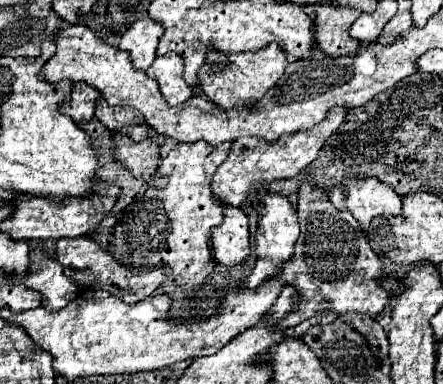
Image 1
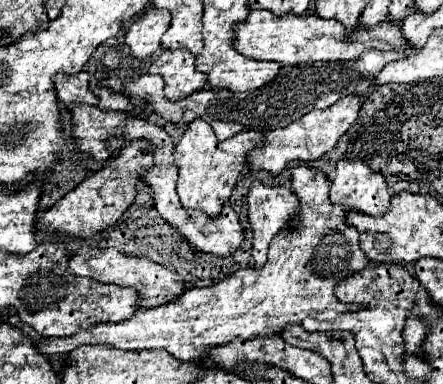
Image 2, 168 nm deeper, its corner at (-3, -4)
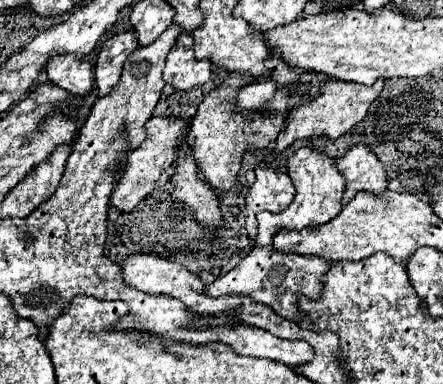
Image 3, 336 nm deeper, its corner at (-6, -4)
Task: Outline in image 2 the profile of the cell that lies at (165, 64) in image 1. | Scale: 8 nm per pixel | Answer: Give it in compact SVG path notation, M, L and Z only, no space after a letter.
M164 50L148 68L150 74L160 74L166 82L166 98L182 100L206 86L206 74L194 68L194 56L186 50Z

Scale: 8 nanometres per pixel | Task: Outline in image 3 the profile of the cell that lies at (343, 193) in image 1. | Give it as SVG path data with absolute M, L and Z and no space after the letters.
M357 144L345 152L337 162L339 172L347 180L347 188L343 192L343 204L347 204L357 192L365 190L371 194L381 194L387 190L385 168L379 158L365 144Z

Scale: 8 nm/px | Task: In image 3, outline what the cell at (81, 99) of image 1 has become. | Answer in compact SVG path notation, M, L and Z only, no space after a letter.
M55 56L55 60L47 62L45 70L53 84L73 96L85 96L95 86L91 64L87 60L75 60L75 56Z

